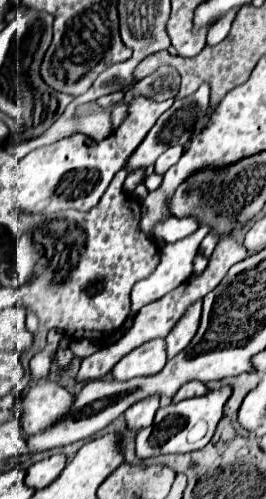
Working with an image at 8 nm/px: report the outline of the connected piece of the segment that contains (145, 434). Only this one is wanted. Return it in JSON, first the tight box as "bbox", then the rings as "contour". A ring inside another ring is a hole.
{"bbox":[137,386,231,458],"contour":[[[223,386],[219,390],[211,390],[205,396],[189,398],[177,404],[169,404],[165,408],[159,408],[155,420],[151,426],[141,428],[137,434],[137,456],[139,458],[151,458],[165,452],[159,450],[179,450],[179,452],[193,452],[203,448],[215,434],[215,428],[219,420],[223,418],[223,406],[227,404],[231,396],[231,386]]]}

